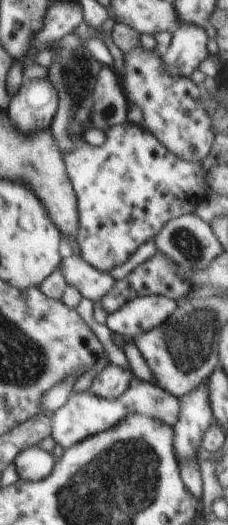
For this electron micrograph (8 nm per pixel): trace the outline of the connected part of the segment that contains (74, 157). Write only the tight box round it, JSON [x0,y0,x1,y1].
[62,121,208,273]

